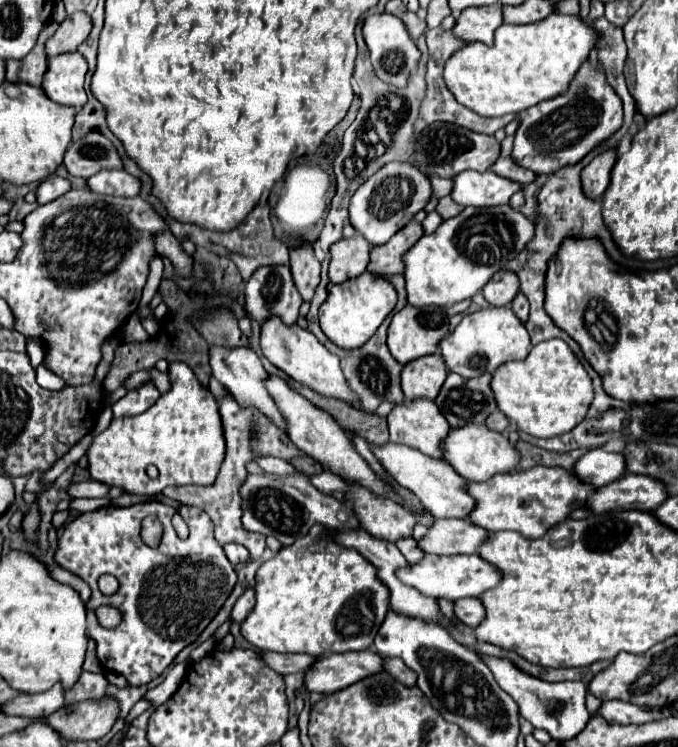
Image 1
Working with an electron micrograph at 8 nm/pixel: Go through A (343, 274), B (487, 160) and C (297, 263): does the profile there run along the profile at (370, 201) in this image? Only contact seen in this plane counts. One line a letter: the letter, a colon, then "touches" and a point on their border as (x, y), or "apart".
A: touches (365, 239)
B: touches (419, 169)
C: apart

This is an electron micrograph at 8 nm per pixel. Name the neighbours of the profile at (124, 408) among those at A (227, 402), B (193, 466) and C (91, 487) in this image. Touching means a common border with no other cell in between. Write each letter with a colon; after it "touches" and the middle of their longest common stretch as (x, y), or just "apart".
A: apart
B: touches (141, 412)
C: apart

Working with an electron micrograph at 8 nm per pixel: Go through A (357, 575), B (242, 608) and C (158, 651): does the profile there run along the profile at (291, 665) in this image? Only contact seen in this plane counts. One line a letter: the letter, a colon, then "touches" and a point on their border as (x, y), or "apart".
A: touches (290, 652)
B: apart
C: apart

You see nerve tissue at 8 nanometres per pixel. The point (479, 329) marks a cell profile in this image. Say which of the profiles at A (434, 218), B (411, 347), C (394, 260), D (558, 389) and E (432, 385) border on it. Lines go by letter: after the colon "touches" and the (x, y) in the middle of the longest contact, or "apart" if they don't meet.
A: apart
B: touches (440, 341)
C: apart
D: touches (513, 359)
E: touches (444, 360)

